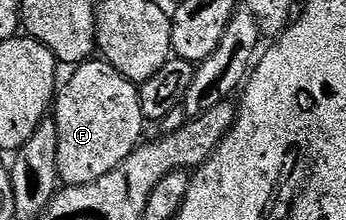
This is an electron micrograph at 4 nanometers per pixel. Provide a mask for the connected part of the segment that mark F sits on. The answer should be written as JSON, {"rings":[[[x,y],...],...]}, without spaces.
{"rings":[[[102,59],[83,62],[74,70],[67,82],[62,82],[53,102],[53,116],[57,123],[57,167],[59,181],[64,186],[84,185],[109,175],[144,140],[145,122],[141,111],[141,99],[136,82],[125,79]]]}

